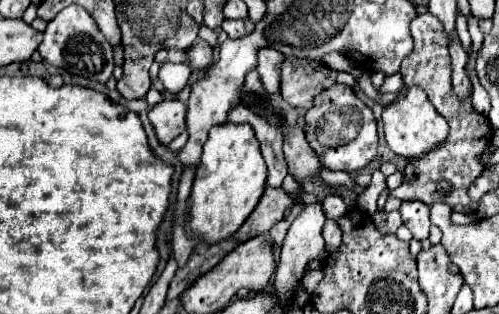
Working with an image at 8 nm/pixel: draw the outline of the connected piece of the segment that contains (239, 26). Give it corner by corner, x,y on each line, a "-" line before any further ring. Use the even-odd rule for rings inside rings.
242,18
242,20
224,20
222,22
222,30
228,34
228,38
236,38
236,36
244,36
248,32
252,32
254,22
250,18

